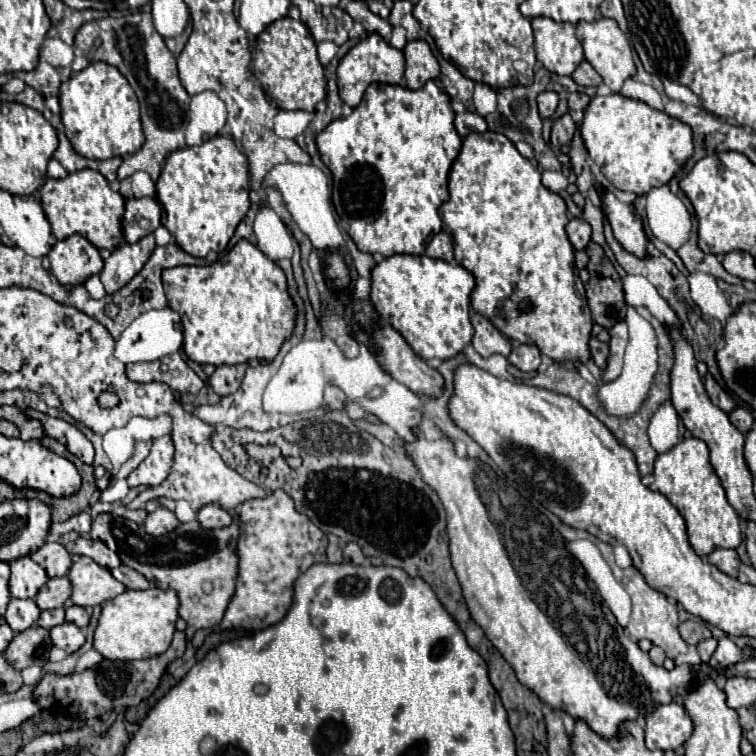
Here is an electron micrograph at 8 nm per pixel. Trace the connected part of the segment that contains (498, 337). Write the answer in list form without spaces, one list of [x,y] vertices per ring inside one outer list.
[[[472,313],[470,321],[472,321],[472,327],[474,327],[472,347],[482,357],[490,357],[494,353],[500,353],[500,355],[506,357],[510,353],[510,349],[512,349],[510,341],[486,317],[482,317],[478,313]]]

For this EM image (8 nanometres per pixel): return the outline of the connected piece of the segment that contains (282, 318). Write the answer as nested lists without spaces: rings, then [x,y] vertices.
[[[240,239],[212,265],[164,269],[162,283],[170,309],[182,317],[182,349],[188,359],[200,365],[212,363],[220,367],[270,361],[292,333],[296,307],[286,289],[286,275],[246,239]]]

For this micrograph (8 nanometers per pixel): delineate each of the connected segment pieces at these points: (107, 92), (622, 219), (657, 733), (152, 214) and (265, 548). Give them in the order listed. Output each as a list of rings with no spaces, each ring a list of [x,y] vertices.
[[[102,61],[90,63],[60,85],[58,99],[66,137],[76,153],[88,159],[110,159],[132,155],[142,147],[144,133],[140,125],[138,99],[126,77],[116,67]]]
[[[604,191],[602,203],[604,203],[604,211],[612,225],[616,241],[628,253],[632,253],[640,259],[648,257],[648,237],[644,233],[644,225],[642,225],[640,215],[636,213],[636,209],[632,205],[626,205],[620,199],[616,199],[610,191]]]
[[[678,703],[660,705],[646,717],[646,747],[648,749],[676,749],[692,735],[692,719]]]
[[[154,197],[126,199],[126,211],[122,217],[122,235],[126,243],[136,243],[142,237],[154,233],[160,227],[162,209]]]
[[[276,489],[264,499],[244,501],[240,513],[240,537],[236,543],[238,577],[236,591],[226,607],[220,629],[242,627],[260,631],[280,621],[294,597],[294,581],[314,563],[326,561],[328,537],[304,513],[296,511],[292,497]]]

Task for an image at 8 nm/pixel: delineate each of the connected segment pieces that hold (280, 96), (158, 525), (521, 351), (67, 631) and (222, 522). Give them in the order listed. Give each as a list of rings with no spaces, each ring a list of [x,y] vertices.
[[[282,17],[270,23],[256,39],[254,73],[262,83],[268,99],[278,109],[304,109],[316,111],[316,105],[326,99],[324,69],[316,55],[316,41],[302,21]]]
[[[158,507],[154,513],[150,513],[148,517],[146,517],[146,521],[144,521],[144,529],[150,533],[150,535],[154,535],[154,537],[158,537],[158,535],[166,535],[166,533],[170,533],[172,529],[176,529],[178,527],[178,519],[176,519],[176,515],[172,513],[172,511],[168,511],[166,507]]]
[[[516,345],[508,355],[508,363],[520,371],[536,371],[540,367],[540,351],[536,345]]]
[[[62,623],[62,625],[56,625],[50,629],[50,639],[56,647],[64,649],[66,653],[74,653],[78,651],[82,645],[84,645],[84,633],[72,625],[72,623]]]
[[[204,505],[198,511],[198,519],[202,529],[220,529],[220,527],[228,527],[232,523],[232,515],[228,511],[224,511],[220,505]]]

